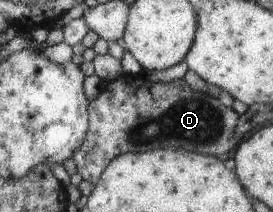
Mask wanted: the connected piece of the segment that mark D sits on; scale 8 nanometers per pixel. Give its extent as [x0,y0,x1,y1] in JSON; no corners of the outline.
[71,72,243,185]

